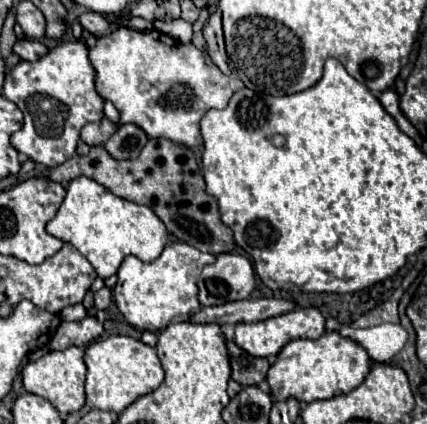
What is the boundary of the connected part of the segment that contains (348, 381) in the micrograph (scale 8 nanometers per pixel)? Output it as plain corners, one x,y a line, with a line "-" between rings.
324,332
318,340
288,342
280,350
278,360
270,366
266,380
276,400
296,398
300,402
314,402
352,392
364,382
366,374
370,372
370,366
372,358
356,340
344,338
338,332

